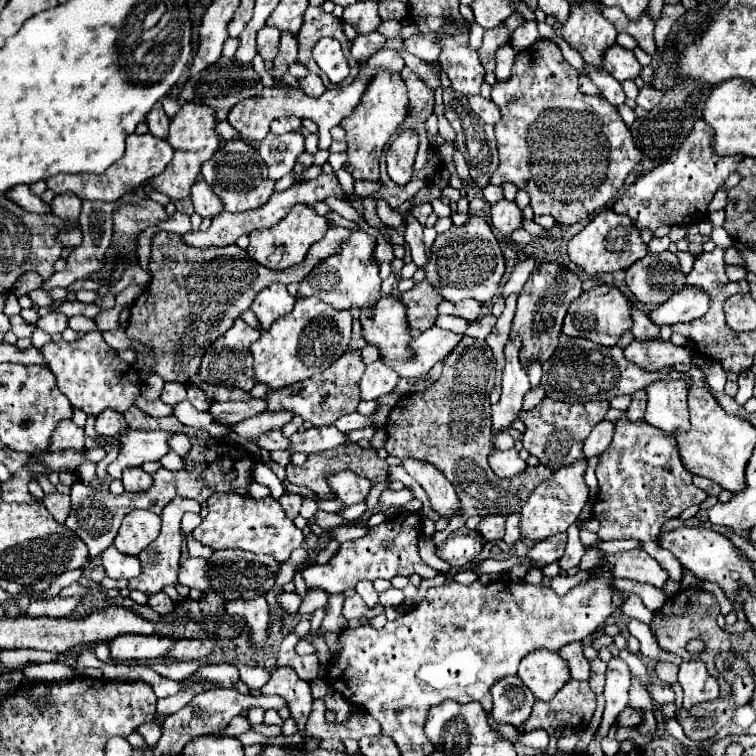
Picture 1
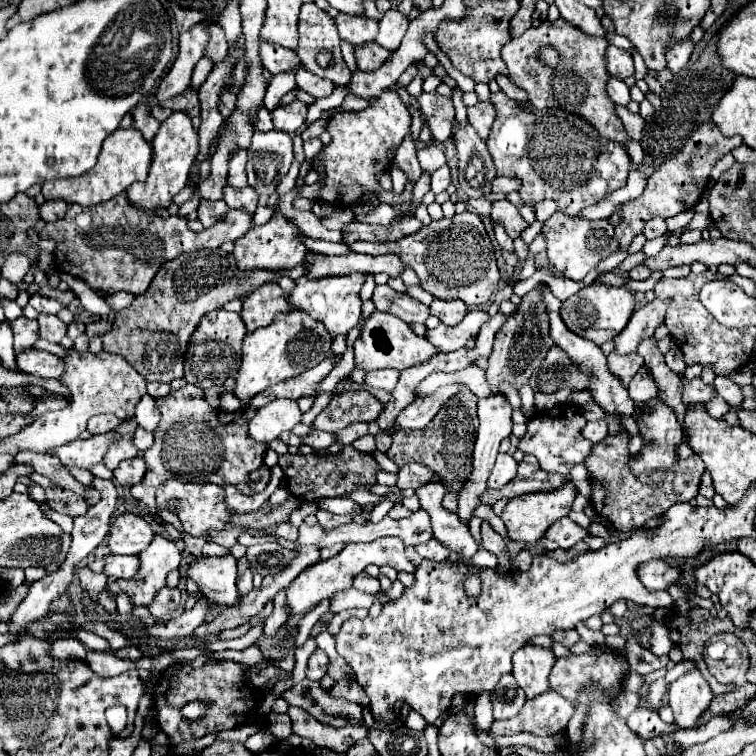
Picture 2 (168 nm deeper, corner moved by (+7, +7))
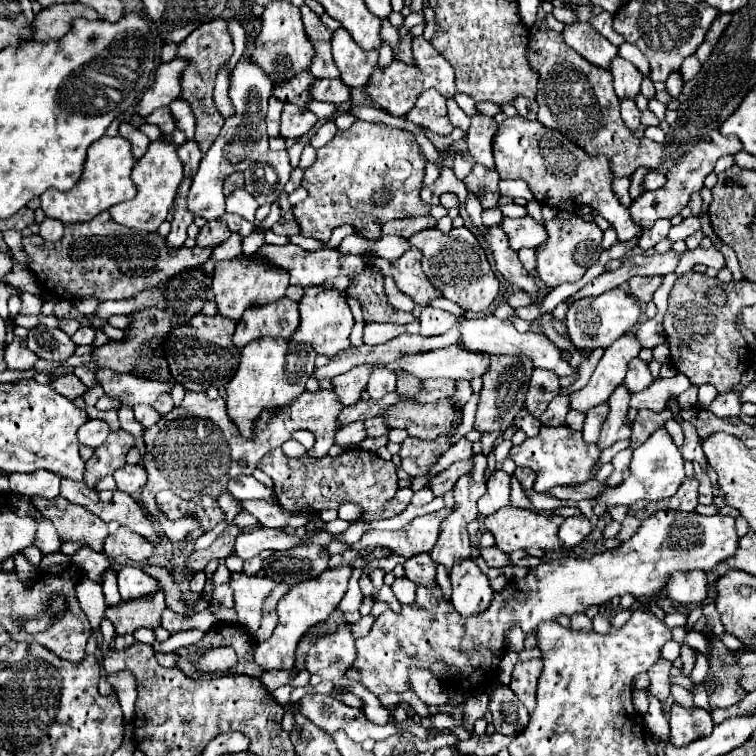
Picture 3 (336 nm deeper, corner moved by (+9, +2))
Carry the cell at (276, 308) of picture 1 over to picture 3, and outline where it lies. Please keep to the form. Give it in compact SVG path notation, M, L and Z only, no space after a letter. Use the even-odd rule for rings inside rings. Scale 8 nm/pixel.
M280 298L264 306L252 304L236 326L234 344L236 348L244 348L248 342L264 336L290 338L298 326L298 320L298 306L288 298Z

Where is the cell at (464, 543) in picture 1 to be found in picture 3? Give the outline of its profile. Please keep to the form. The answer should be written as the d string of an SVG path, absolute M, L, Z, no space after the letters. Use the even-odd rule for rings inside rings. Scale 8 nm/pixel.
M428 552L408 558L404 562L404 572L406 572L406 578L410 578L416 584L434 584L436 580L436 566Z

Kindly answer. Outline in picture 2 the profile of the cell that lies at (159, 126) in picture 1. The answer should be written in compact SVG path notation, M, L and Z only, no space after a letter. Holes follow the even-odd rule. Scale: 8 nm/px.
M138 103L132 109L132 117L134 117L134 129L138 129L144 135L144 139L150 143L160 127L160 123L150 115L150 107L146 103Z

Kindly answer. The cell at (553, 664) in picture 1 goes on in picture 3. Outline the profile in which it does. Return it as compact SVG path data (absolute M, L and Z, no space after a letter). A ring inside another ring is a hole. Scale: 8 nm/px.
M532 658L526 662L518 662L512 672L510 688L518 696L518 700L532 712L536 708L536 684L542 674L542 660Z

